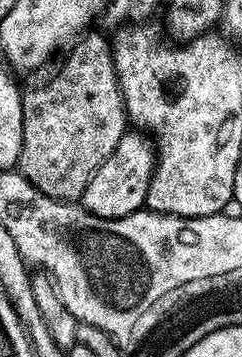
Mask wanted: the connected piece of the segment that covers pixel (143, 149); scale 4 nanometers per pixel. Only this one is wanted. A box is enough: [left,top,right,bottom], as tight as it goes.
[80,129,155,219]

